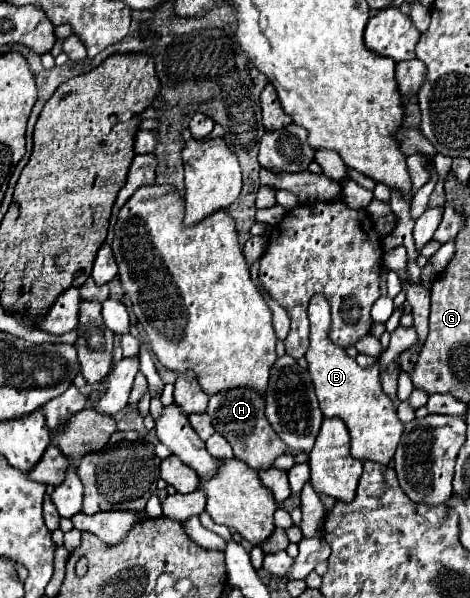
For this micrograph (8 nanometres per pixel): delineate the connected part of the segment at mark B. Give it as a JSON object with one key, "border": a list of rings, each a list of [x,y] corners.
{"border":[[[322,294],[312,296],[308,306],[308,316],[310,316],[310,346],[306,352],[306,360],[324,418],[336,416],[344,420],[352,438],[350,452],[354,458],[388,464],[394,458],[404,426],[396,414],[394,402],[390,402],[390,398],[384,394],[380,386],[378,362],[370,368],[360,368],[356,360],[344,352],[344,348],[336,346],[328,338],[330,306]]]}

